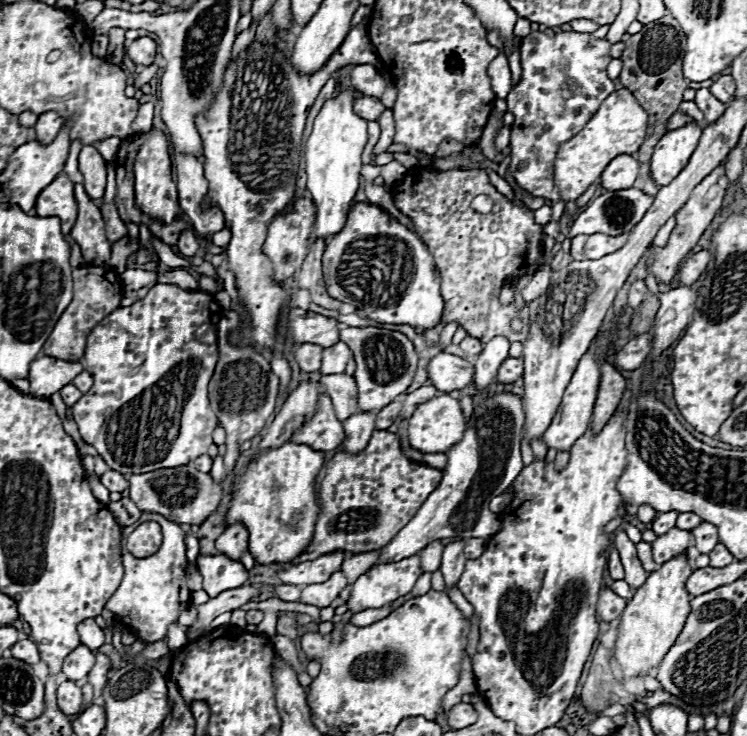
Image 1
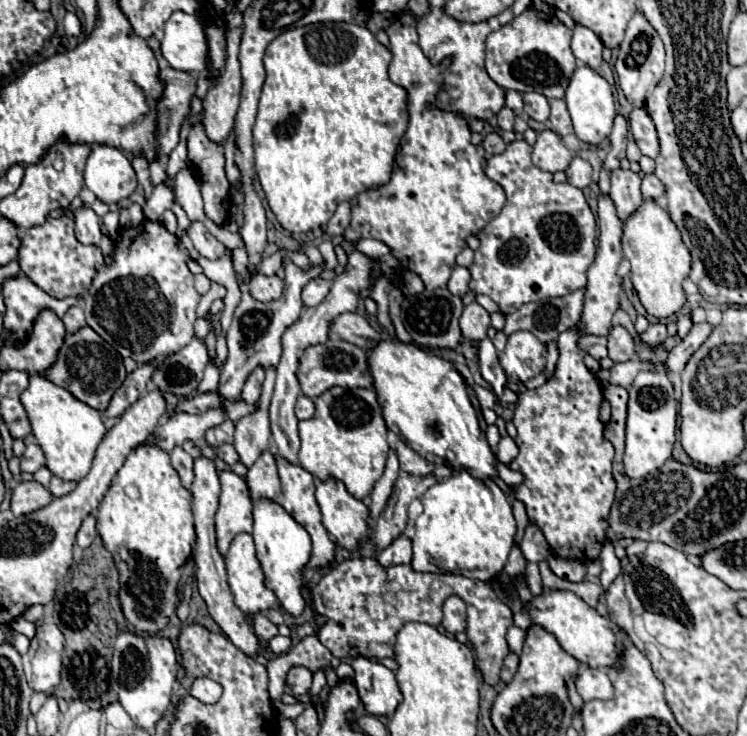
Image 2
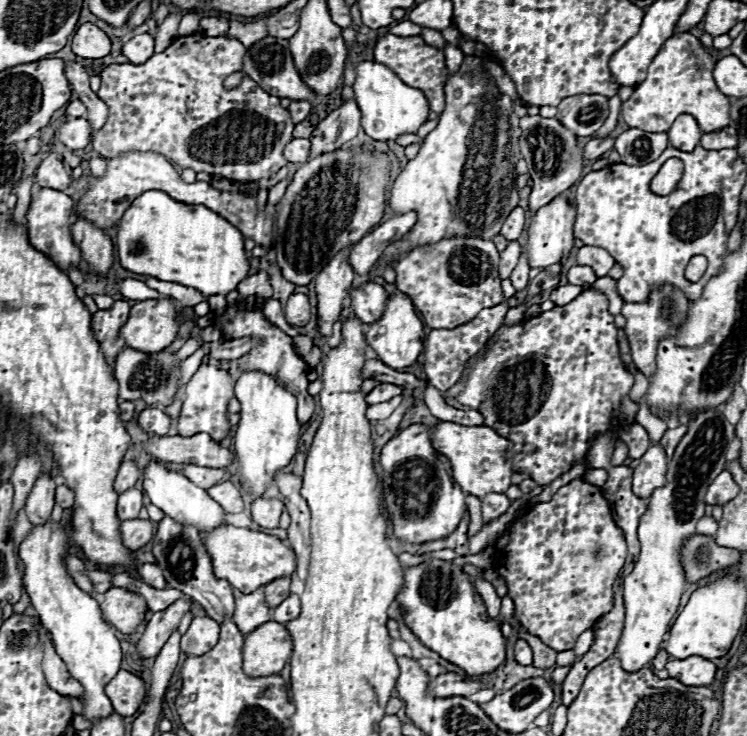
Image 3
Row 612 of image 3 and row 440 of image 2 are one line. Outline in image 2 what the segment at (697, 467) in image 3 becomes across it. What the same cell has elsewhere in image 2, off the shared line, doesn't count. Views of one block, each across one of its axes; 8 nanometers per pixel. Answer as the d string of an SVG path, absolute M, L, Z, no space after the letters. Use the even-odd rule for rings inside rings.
M656 370L640 372L628 392L630 392L630 402L628 402L628 422L626 422L624 472L630 478L642 478L658 470L672 454L672 446L676 442L678 404L668 376Z

